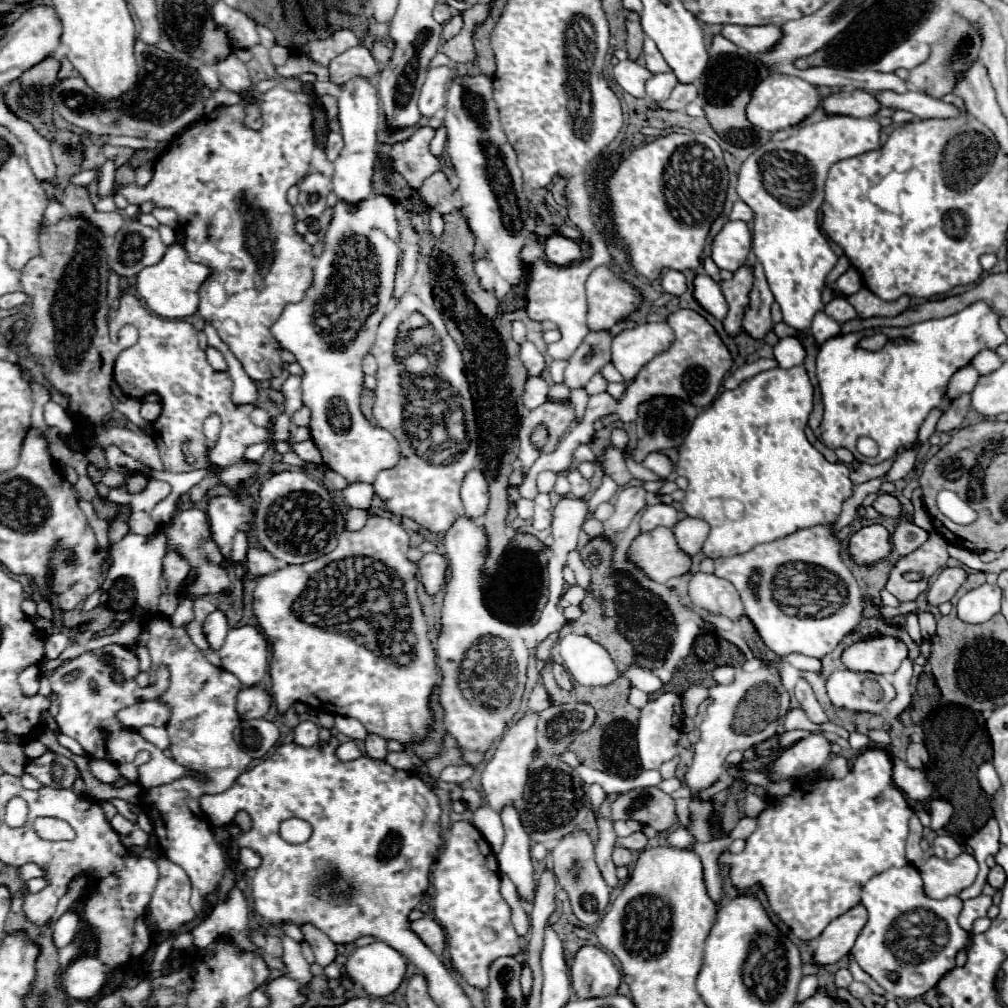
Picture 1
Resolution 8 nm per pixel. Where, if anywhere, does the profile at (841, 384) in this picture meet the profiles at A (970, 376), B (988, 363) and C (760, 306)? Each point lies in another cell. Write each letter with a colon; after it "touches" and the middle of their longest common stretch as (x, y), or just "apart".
A: touches (952, 377)
B: touches (980, 353)
C: apart

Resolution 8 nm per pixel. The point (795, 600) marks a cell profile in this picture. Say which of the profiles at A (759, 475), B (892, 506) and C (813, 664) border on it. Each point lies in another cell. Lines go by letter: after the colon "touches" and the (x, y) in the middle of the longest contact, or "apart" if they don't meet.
A: touches (773, 540)
B: apart
C: touches (802, 654)

